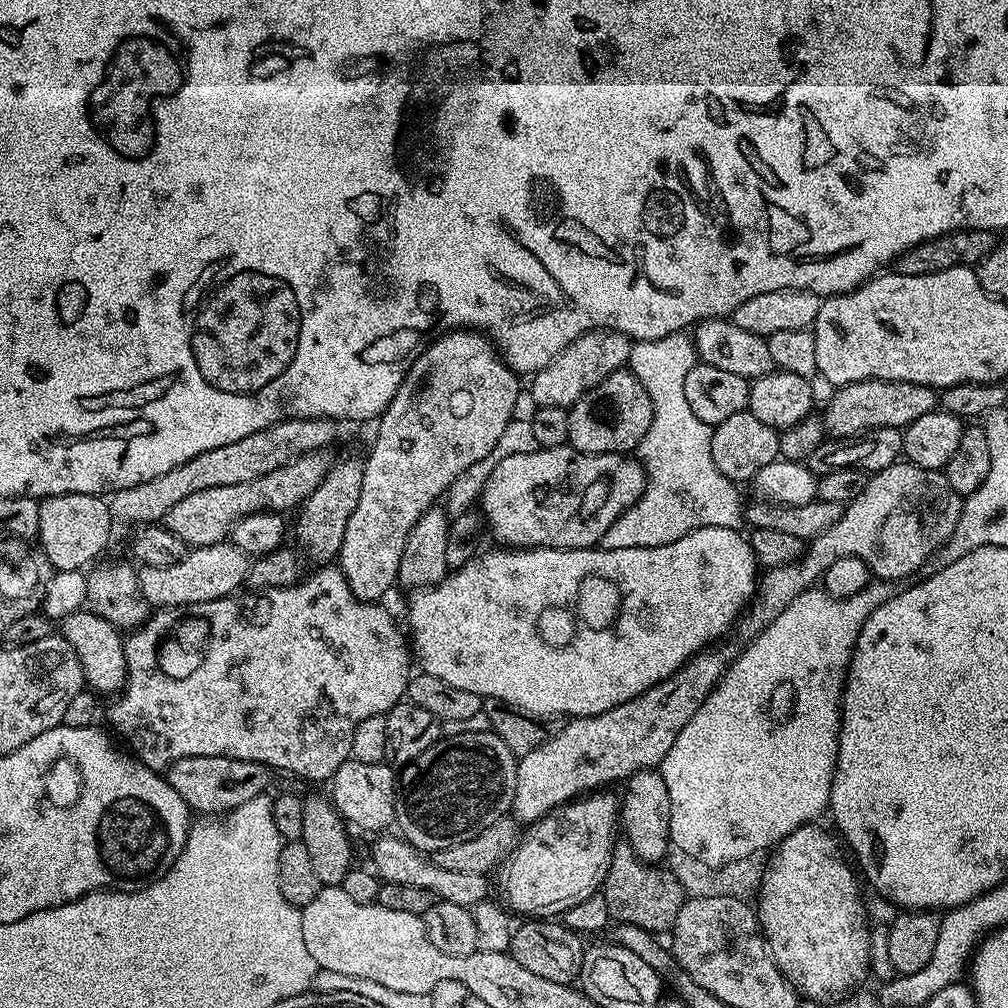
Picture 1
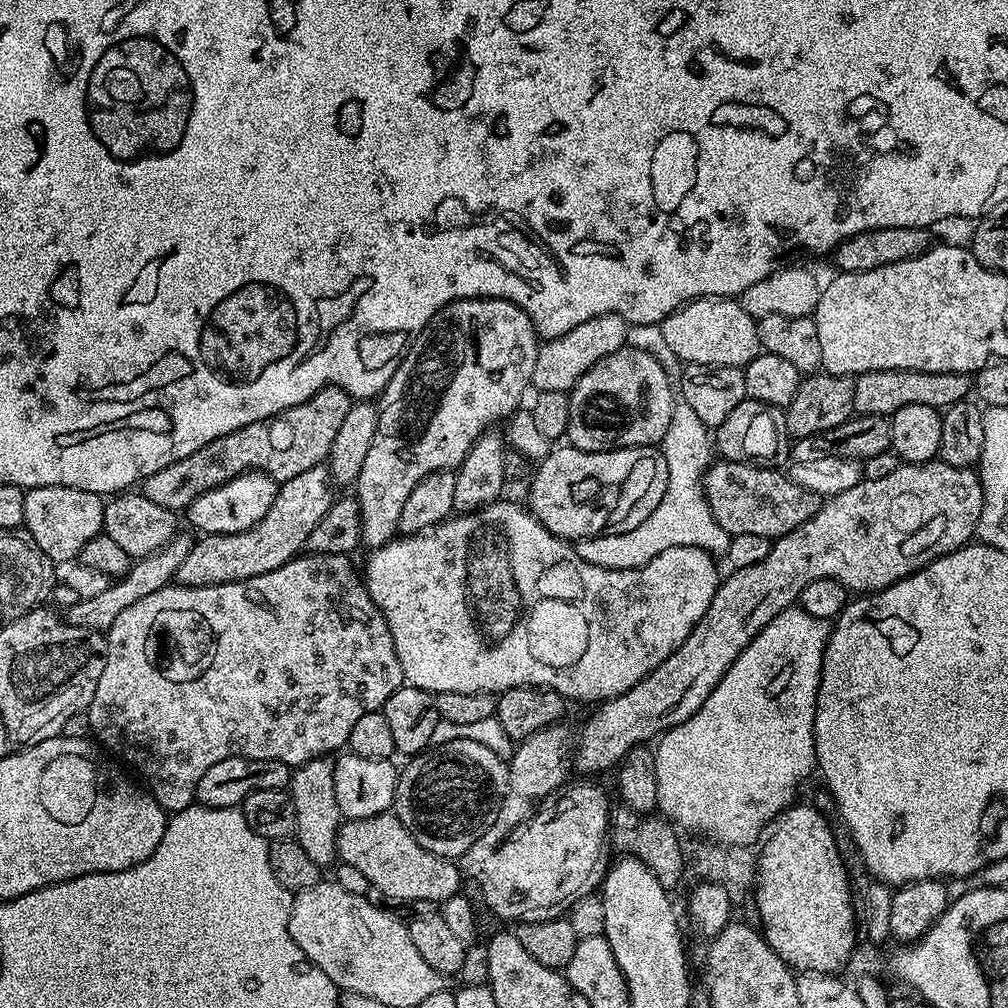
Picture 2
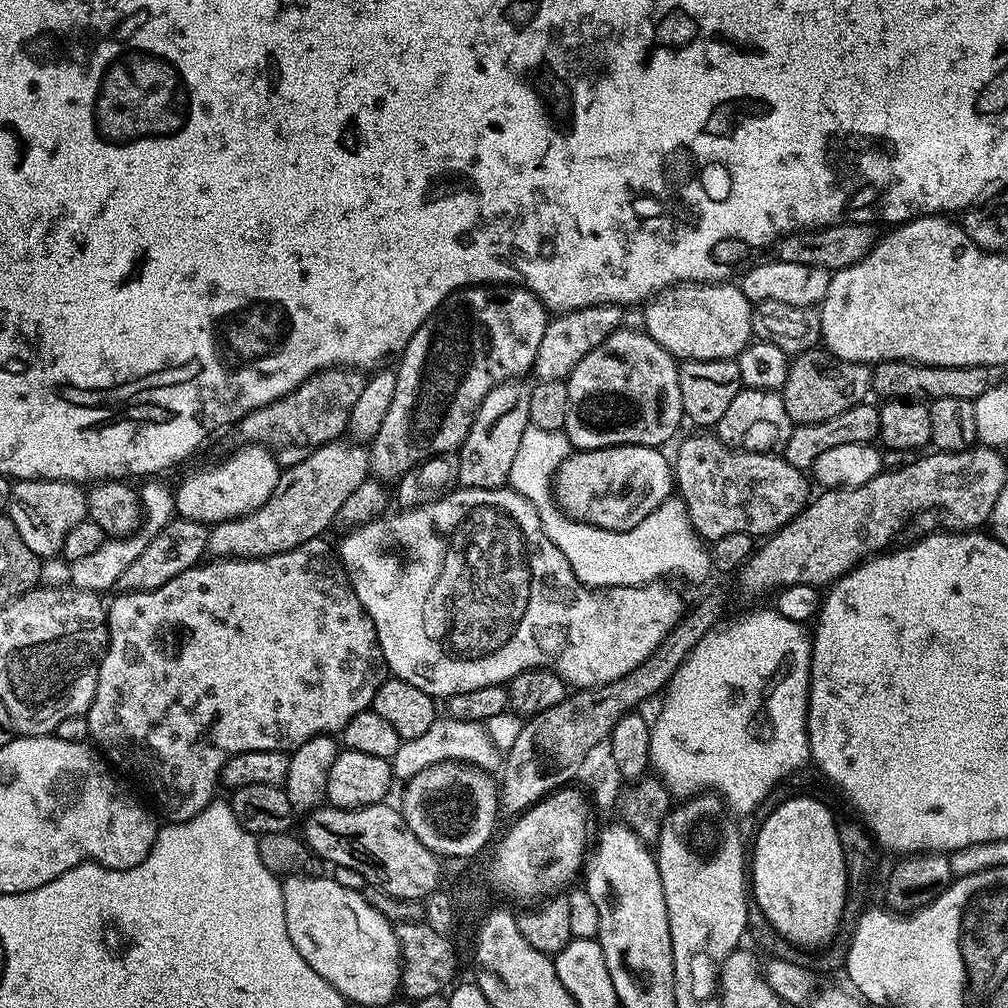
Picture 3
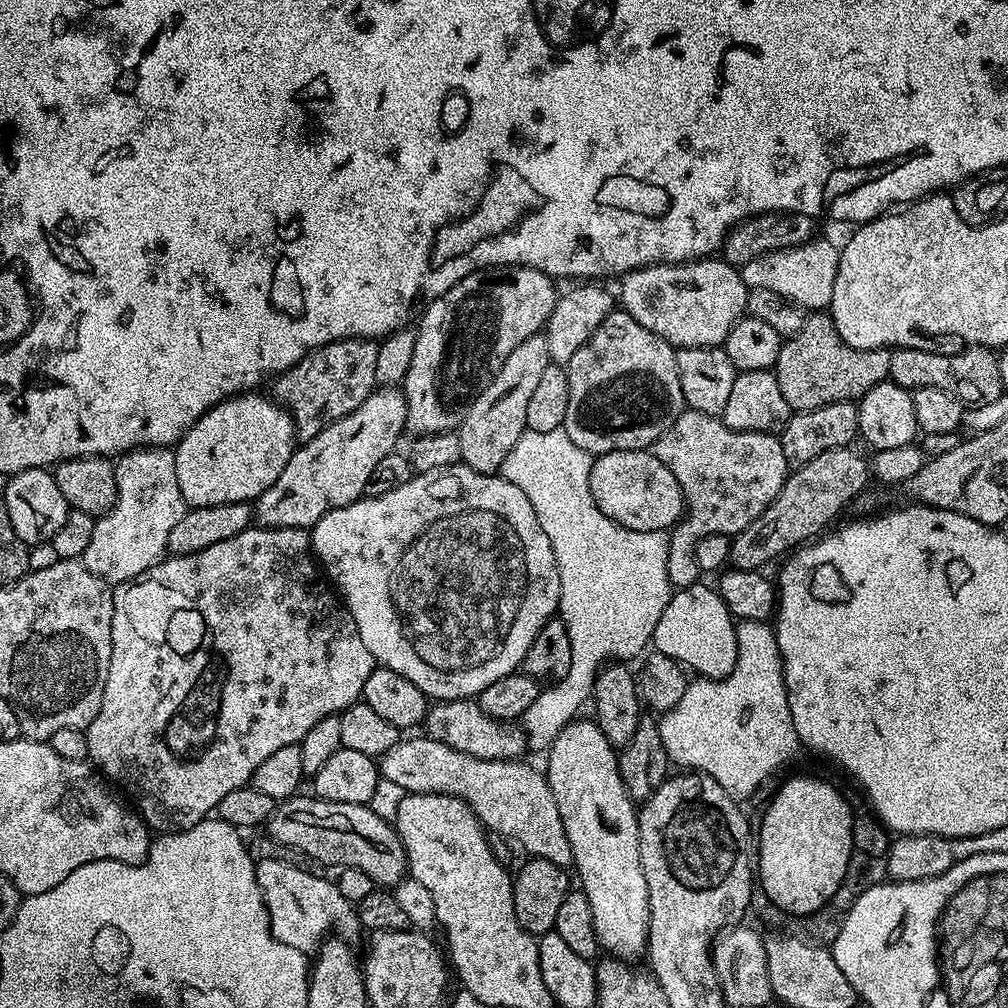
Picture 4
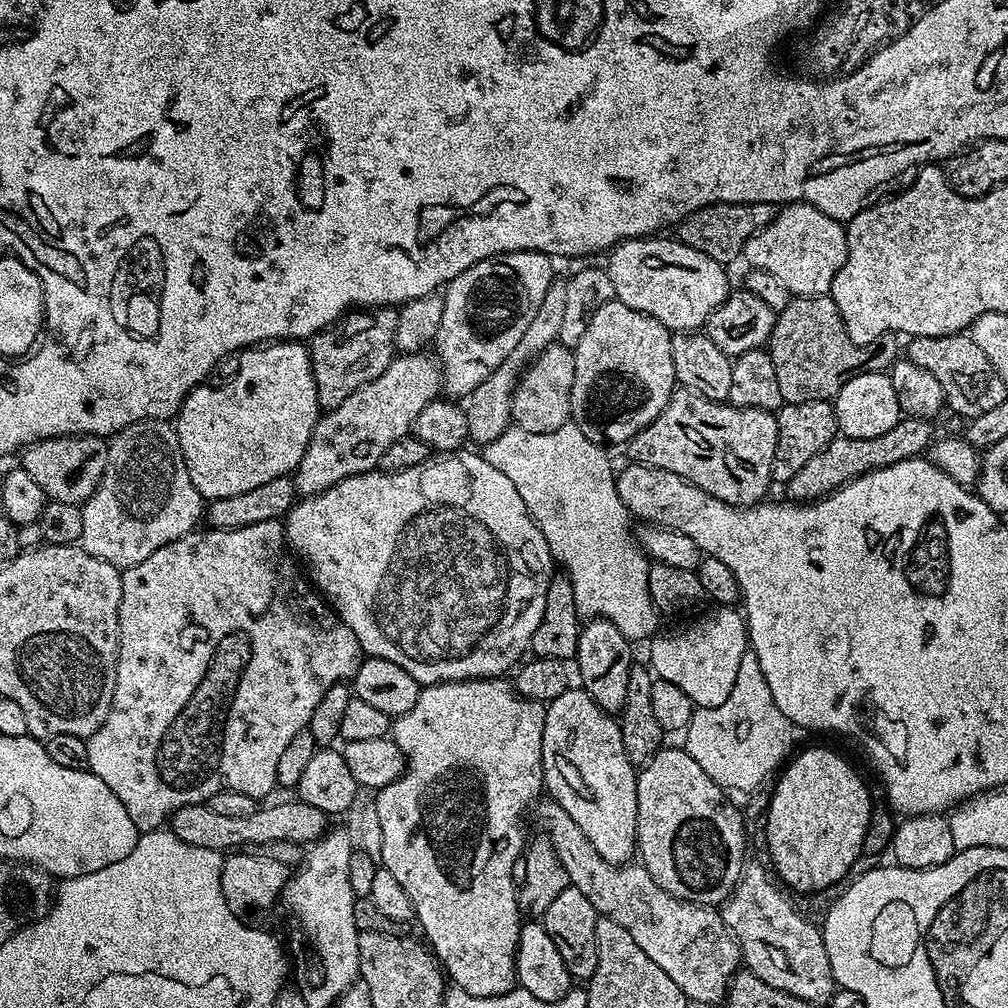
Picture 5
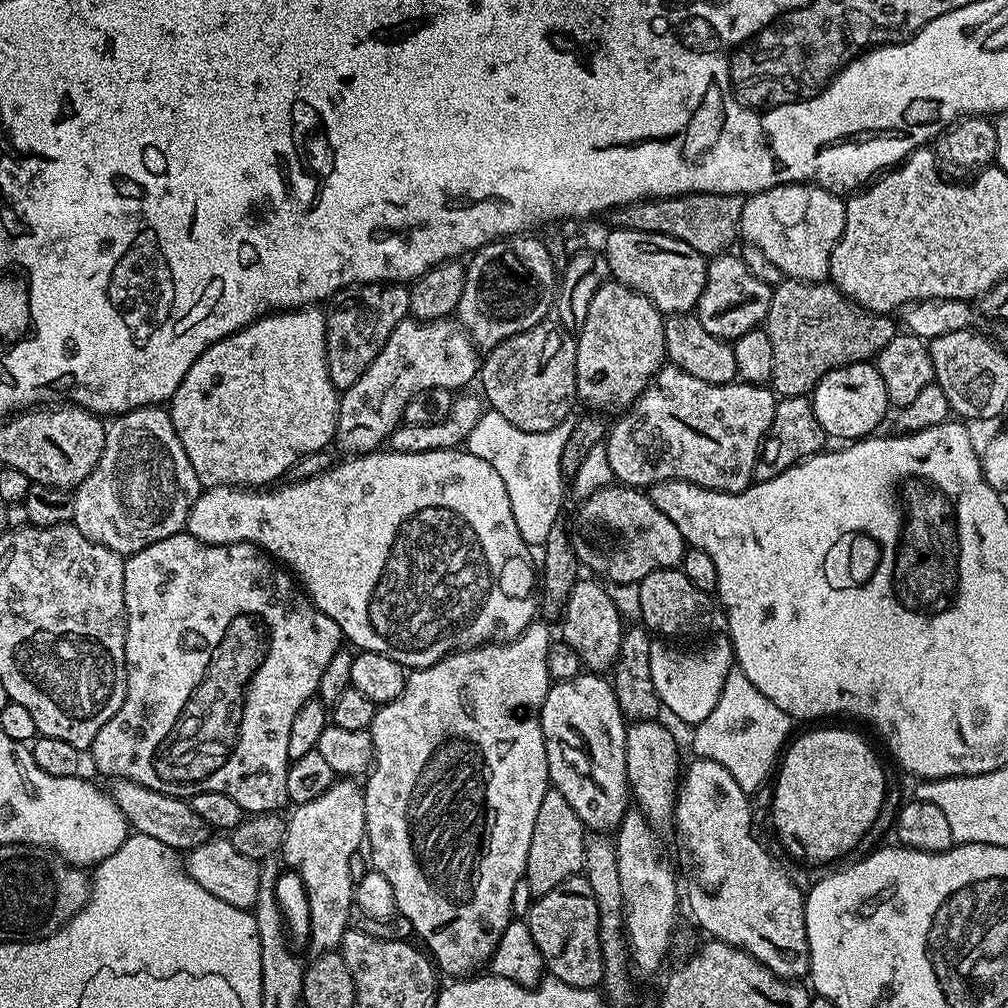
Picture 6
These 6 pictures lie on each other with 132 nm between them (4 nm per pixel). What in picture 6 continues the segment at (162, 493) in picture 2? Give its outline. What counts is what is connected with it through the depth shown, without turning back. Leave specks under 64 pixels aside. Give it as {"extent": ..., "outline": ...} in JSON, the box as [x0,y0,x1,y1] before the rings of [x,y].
{"extent":[326,283,410,390],"outline":[[[403,283],[358,284],[340,289],[331,304],[332,312],[327,313],[326,358],[330,382],[334,382],[336,389],[343,390],[354,386],[354,382],[366,374],[370,362],[374,362],[382,346],[386,346],[394,326],[409,315],[410,294]]]}

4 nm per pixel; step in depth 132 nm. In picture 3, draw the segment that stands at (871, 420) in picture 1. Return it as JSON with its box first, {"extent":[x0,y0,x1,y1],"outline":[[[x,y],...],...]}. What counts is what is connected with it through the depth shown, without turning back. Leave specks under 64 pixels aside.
{"extent":[872,360,990,402],"outline":[[[881,360],[872,368],[872,392],[884,400],[918,400],[931,402],[938,398],[966,398],[975,401],[990,387],[989,369],[978,366],[930,366],[913,364],[911,360]]]}

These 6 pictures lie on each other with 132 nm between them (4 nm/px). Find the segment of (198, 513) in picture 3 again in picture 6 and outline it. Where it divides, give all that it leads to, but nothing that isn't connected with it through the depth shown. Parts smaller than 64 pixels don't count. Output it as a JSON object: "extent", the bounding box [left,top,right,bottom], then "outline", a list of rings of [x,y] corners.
{"extent":[170,306,340,490],"outline":[[[316,306],[293,308],[291,310],[276,310],[266,316],[261,316],[253,324],[240,328],[234,334],[222,338],[216,344],[204,351],[186,370],[186,378],[178,386],[170,401],[170,415],[174,422],[174,430],[178,434],[178,442],[182,442],[182,450],[186,450],[186,458],[190,458],[190,466],[194,466],[194,474],[198,474],[201,485],[205,489],[223,488],[225,486],[247,486],[256,490],[261,486],[272,486],[281,478],[291,473],[293,466],[306,454],[323,452],[333,443],[336,435],[336,423],[340,413],[340,396],[334,382],[330,382],[330,370],[326,358],[326,326],[328,317]]]}

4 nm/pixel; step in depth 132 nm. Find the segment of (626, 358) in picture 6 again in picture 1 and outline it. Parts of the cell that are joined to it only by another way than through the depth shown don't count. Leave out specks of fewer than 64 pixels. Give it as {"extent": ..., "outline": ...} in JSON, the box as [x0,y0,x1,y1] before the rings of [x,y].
{"extent":[568,367,654,456],"outline":[[[623,367],[602,378],[594,390],[572,405],[568,417],[568,444],[579,452],[589,452],[595,456],[607,452],[628,454],[639,449],[642,438],[646,438],[646,430],[650,430],[650,422],[654,418],[654,406],[650,402],[650,394],[646,394],[646,386],[642,386],[642,382],[638,382],[627,367]]]}

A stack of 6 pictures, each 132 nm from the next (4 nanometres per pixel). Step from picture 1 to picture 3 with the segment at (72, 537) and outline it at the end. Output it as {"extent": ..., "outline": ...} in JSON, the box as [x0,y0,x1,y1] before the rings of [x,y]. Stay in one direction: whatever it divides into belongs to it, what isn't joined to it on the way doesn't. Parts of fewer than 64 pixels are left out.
{"extent":[6,480,88,558],"outline":[[[17,480],[10,490],[6,515],[18,526],[22,542],[41,558],[55,556],[66,542],[66,534],[86,519],[88,497],[79,483],[70,480]]]}

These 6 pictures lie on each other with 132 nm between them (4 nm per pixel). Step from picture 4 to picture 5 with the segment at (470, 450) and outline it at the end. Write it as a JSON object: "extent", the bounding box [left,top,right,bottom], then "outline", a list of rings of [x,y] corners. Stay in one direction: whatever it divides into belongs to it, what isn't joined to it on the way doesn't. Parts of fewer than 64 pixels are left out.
{"extent":[465,277,568,446],"outline":[[[553,277],[550,289],[546,290],[546,295],[538,306],[538,310],[535,311],[534,318],[530,320],[530,325],[526,326],[521,341],[514,346],[514,350],[510,350],[510,354],[506,356],[501,366],[498,366],[498,369],[494,370],[490,377],[476,387],[468,397],[465,407],[467,428],[469,439],[474,444],[475,442],[478,446],[489,444],[494,438],[500,437],[511,425],[513,390],[516,389],[520,374],[535,359],[535,353],[541,352],[546,346],[559,339],[566,307],[567,285],[568,281],[565,277]]]}

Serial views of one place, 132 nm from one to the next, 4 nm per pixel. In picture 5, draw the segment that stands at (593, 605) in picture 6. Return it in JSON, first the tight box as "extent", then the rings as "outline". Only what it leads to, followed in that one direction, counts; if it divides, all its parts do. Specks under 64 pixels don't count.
{"extent":[574,618,634,714],"outline":[[[592,618],[581,627],[574,664],[580,667],[579,687],[587,692],[602,711],[609,714],[619,713],[626,702],[626,682],[634,663],[633,645],[624,637],[622,630],[614,622]]]}

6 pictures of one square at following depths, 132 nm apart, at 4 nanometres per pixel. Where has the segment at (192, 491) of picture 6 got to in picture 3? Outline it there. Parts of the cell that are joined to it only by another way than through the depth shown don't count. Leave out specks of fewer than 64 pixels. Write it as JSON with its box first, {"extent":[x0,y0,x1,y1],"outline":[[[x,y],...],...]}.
{"extent":[71,478,176,594],"outline":[[[152,478],[139,485],[140,507],[142,509],[142,519],[140,527],[130,536],[118,536],[106,538],[98,550],[93,550],[87,558],[78,558],[71,561],[72,582],[71,587],[90,590],[101,594],[107,593],[107,588],[115,589],[120,583],[122,573],[124,573],[146,546],[150,546],[150,538],[158,534],[158,530],[166,527],[174,519],[176,510],[176,497],[171,487],[167,488],[164,484],[159,484],[159,479]]]}

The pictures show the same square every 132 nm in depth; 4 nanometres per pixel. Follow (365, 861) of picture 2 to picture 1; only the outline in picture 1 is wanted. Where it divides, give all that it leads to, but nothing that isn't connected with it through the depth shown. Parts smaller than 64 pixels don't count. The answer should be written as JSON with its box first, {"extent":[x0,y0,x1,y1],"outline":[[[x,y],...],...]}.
{"extent":[371,834,489,908],"outline":[[[380,834],[375,837],[372,844],[371,871],[380,877],[386,884],[405,884],[406,886],[418,886],[424,890],[430,890],[437,900],[454,902],[454,906],[473,908],[478,902],[489,899],[488,879],[485,874],[473,874],[463,870],[442,870],[442,866],[436,864],[435,859],[429,858],[420,849],[409,844],[399,834]]]}

